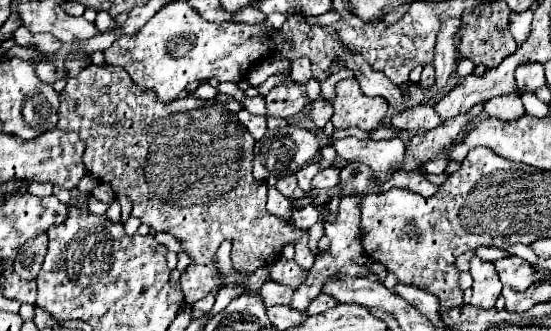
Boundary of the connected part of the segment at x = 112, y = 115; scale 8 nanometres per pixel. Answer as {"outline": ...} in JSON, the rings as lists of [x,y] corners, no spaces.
{"outline":[[[90,64],[82,70],[82,74],[68,78],[68,84],[60,94],[60,110],[58,110],[58,116],[60,116],[58,128],[66,132],[76,130],[86,144],[86,152],[84,152],[86,170],[98,182],[110,184],[116,196],[120,194],[128,196],[132,202],[132,216],[140,218],[142,224],[154,230],[168,232],[182,242],[184,252],[192,260],[180,278],[180,288],[186,296],[186,304],[190,306],[196,300],[210,294],[212,288],[222,284],[221,273],[212,264],[214,252],[224,240],[232,240],[234,268],[238,272],[252,274],[260,266],[270,266],[274,260],[278,260],[278,254],[282,252],[282,248],[288,244],[298,244],[302,236],[302,230],[290,226],[286,220],[266,210],[266,190],[268,190],[266,182],[250,182],[250,166],[254,160],[252,154],[238,154],[238,182],[234,182],[234,186],[230,186],[226,194],[218,194],[218,206],[214,206],[214,198],[206,198],[206,202],[190,202],[190,206],[174,206],[174,202],[166,202],[166,198],[162,198],[162,194],[154,190],[154,182],[150,182],[150,178],[154,178],[154,166],[150,166],[150,146],[158,146],[158,138],[170,138],[170,134],[178,130],[178,118],[182,118],[182,114],[190,114],[190,118],[194,118],[194,106],[198,106],[198,102],[194,102],[194,96],[186,96],[170,104],[162,104],[154,98],[152,90],[142,90],[140,86],[136,86],[122,66]]]}

